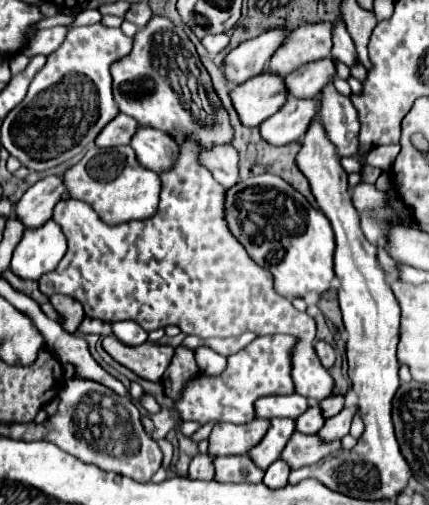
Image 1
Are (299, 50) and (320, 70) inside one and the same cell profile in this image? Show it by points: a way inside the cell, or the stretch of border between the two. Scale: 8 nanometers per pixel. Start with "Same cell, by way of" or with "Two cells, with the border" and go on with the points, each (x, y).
Two cells, with the border (284, 78), (287, 75), (289, 75), (289, 73), (295, 71), (296, 68), (302, 67), (304, 64), (312, 63), (316, 60), (321, 60), (330, 57)

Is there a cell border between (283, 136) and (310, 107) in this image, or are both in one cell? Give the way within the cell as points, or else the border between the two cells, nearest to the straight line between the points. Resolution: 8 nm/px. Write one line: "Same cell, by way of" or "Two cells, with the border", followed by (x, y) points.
Same cell, by way of (287, 126)

